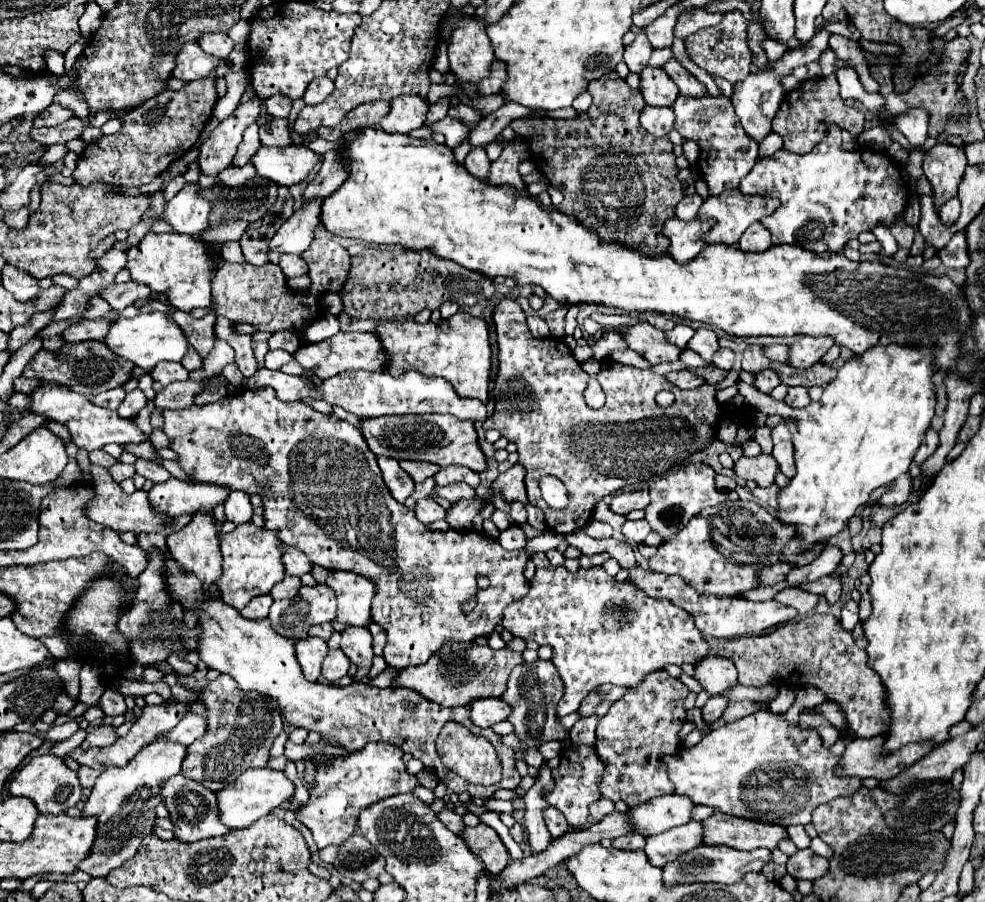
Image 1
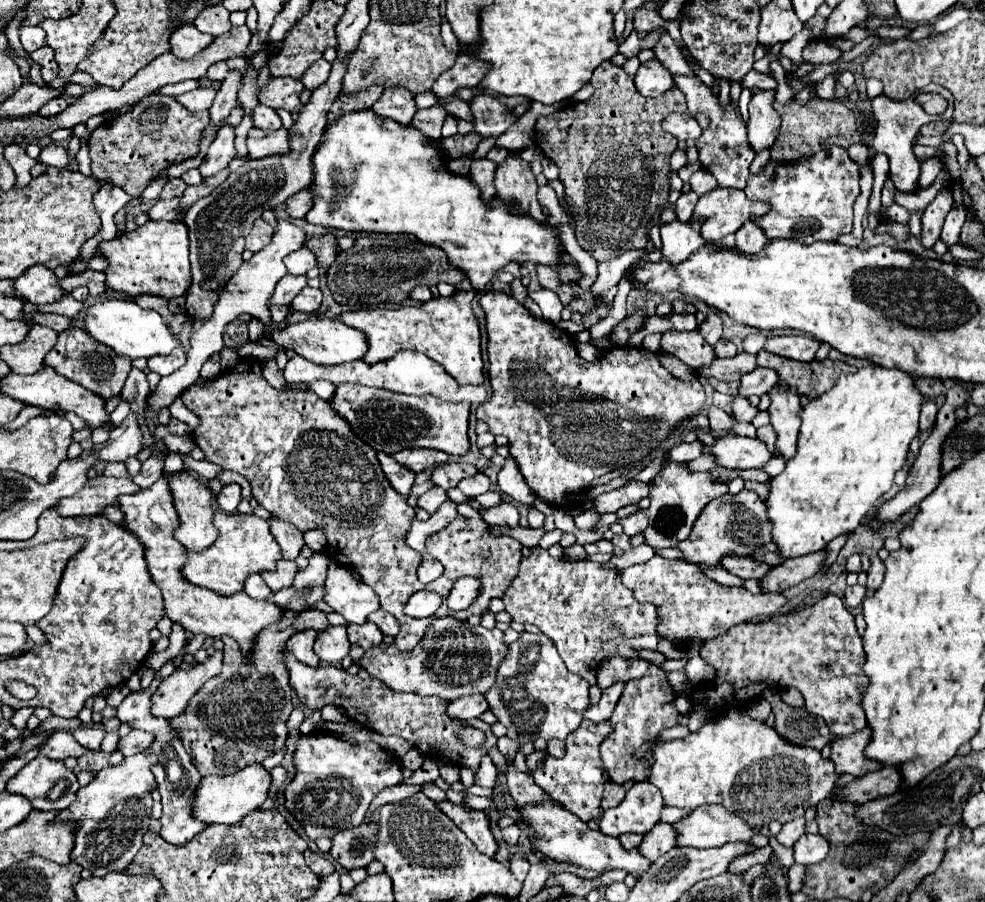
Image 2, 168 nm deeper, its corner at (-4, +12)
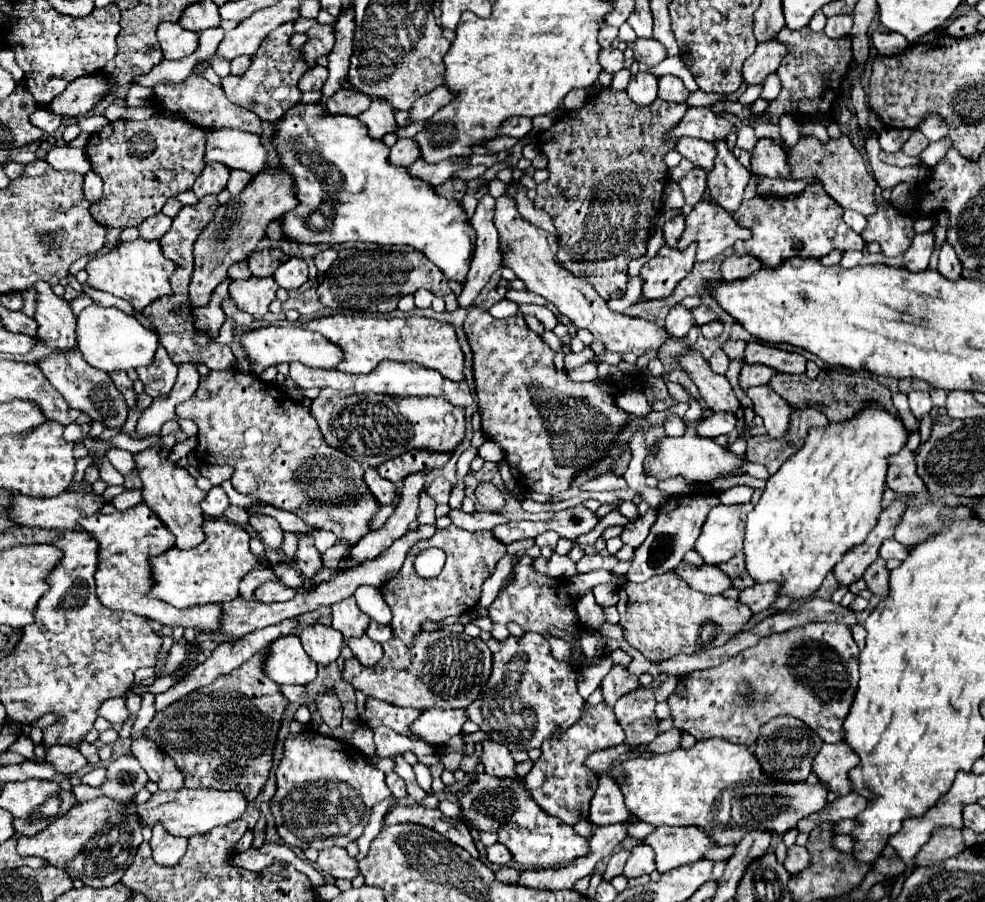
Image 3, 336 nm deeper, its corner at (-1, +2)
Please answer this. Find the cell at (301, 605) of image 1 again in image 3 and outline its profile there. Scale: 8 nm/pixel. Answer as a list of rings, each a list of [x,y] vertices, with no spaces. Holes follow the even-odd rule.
[[[303,534],[303,538],[299,540],[299,550],[295,554],[295,564],[297,564],[305,582],[309,582],[309,578],[313,578],[313,574],[317,574],[317,570],[321,570],[321,566],[323,566],[321,554],[313,546],[313,538],[307,536],[307,534]]]

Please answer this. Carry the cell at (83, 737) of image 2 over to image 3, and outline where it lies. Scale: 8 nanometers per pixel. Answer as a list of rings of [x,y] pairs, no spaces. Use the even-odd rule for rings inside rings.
[[[51,746],[45,754],[45,760],[51,762],[61,774],[75,774],[79,772],[83,766],[87,766],[87,758],[73,746]]]

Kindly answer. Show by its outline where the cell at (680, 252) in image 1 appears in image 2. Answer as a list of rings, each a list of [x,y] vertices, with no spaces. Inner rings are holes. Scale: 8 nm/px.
[[[678,220],[668,222],[660,228],[662,236],[662,258],[670,264],[684,262],[690,254],[702,248],[706,242],[700,236],[700,222],[680,224]]]

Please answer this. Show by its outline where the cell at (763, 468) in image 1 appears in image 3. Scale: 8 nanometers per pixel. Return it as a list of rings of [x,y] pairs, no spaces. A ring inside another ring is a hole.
[[[689,426],[685,436],[681,438],[667,438],[663,436],[661,444],[659,444],[659,452],[655,456],[647,456],[645,460],[645,472],[657,476],[659,480],[671,478],[671,476],[685,476],[691,484],[697,482],[711,482],[719,476],[729,476],[729,474],[737,474],[741,470],[741,466],[747,464],[745,456],[737,456],[731,450],[719,446],[713,438],[703,438],[695,432],[695,426]]]

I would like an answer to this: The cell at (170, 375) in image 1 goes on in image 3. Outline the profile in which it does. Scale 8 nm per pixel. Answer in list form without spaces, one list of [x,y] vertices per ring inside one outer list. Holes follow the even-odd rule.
[[[159,348],[155,354],[155,360],[147,368],[137,368],[139,380],[145,384],[145,394],[149,396],[161,396],[167,394],[177,378],[177,366],[167,356],[165,348]]]

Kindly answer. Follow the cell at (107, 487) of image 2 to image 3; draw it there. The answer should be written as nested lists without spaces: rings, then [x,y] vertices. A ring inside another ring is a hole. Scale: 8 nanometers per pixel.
[[[67,490],[65,494],[59,494],[57,498],[25,498],[17,494],[11,502],[11,518],[23,526],[39,526],[39,528],[51,528],[51,530],[79,530],[79,520],[85,516],[95,514],[103,506],[103,496],[99,494],[85,494]]]

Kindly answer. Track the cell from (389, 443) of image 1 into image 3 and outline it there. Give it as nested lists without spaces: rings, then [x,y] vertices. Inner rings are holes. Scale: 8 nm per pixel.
[[[323,388],[311,402],[311,414],[317,418],[319,428],[329,446],[343,450],[365,466],[379,466],[391,458],[397,458],[409,450],[433,450],[433,452],[455,452],[465,436],[465,410],[449,404],[443,398],[397,398],[385,394],[343,394]]]

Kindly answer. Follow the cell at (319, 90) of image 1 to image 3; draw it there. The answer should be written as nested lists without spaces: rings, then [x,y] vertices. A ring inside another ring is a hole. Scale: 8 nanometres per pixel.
[[[315,66],[315,68],[309,68],[301,80],[299,80],[299,90],[301,92],[311,92],[311,90],[321,90],[323,82],[327,78],[327,68],[325,66]]]

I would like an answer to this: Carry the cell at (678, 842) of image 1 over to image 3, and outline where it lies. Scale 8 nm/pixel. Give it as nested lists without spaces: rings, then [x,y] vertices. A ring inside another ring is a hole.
[[[643,842],[639,846],[635,846],[631,850],[631,856],[627,860],[627,866],[623,870],[623,874],[627,878],[631,876],[645,876],[645,874],[653,874],[657,868],[653,866],[653,850],[649,846],[645,846]]]

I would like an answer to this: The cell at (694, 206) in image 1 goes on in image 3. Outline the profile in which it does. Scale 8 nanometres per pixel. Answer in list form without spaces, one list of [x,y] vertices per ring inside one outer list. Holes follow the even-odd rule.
[[[675,216],[673,220],[665,222],[663,226],[663,232],[665,232],[665,242],[669,246],[677,246],[681,234],[683,234],[683,228],[685,228],[685,216]]]

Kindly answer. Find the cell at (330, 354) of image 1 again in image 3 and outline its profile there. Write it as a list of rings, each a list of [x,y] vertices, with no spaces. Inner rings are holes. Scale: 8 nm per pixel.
[[[269,326],[251,330],[241,338],[243,348],[247,350],[247,358],[251,364],[251,370],[255,374],[261,374],[267,366],[277,366],[281,362],[305,362],[305,366],[311,368],[325,368],[335,370],[341,364],[341,348],[333,346],[323,338],[323,334],[311,332],[307,328],[295,328],[295,326]]]

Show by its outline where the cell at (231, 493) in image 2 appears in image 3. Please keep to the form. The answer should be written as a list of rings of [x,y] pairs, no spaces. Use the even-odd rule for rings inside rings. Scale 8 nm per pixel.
[[[219,486],[211,488],[207,498],[201,502],[201,508],[209,518],[223,518],[223,512],[227,510],[227,506],[229,506],[229,496]]]

